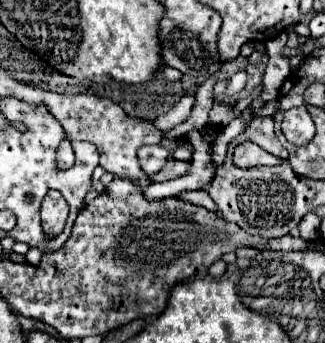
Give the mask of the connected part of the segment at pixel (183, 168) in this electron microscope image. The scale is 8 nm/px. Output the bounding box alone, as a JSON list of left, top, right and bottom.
[150,158,192,182]

